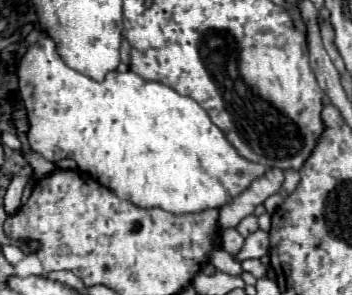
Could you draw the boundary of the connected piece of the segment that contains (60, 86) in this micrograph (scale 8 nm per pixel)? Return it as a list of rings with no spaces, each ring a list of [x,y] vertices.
[[[43,38],[43,42],[37,42],[37,44],[31,44],[25,52],[25,56],[21,58],[21,64],[19,64],[19,92],[21,92],[21,100],[27,108],[27,116],[29,116],[29,146],[31,150],[35,150],[37,154],[45,156],[47,160],[51,162],[59,162],[63,158],[73,158],[79,166],[81,172],[87,172],[91,174],[91,178],[95,178],[99,184],[107,186],[109,190],[113,190],[119,198],[127,198],[129,202],[133,202],[135,206],[141,206],[141,208],[161,208],[161,210],[167,210],[167,212],[173,212],[173,214],[187,214],[187,212],[203,212],[207,208],[221,208],[225,204],[229,204],[233,198],[237,198],[243,190],[249,188],[249,184],[253,180],[257,180],[259,176],[265,174],[265,166],[263,164],[255,164],[243,156],[237,154],[237,150],[227,142],[225,134],[209,120],[207,112],[189,96],[181,96],[177,94],[175,90],[171,90],[169,86],[165,84],[159,84],[159,82],[147,82],[143,78],[139,78],[135,72],[109,72],[107,78],[103,82],[95,82],[91,80],[89,76],[83,76],[79,72],[75,72],[73,68],[69,68],[57,54],[55,50],[55,42],[51,38]]]

